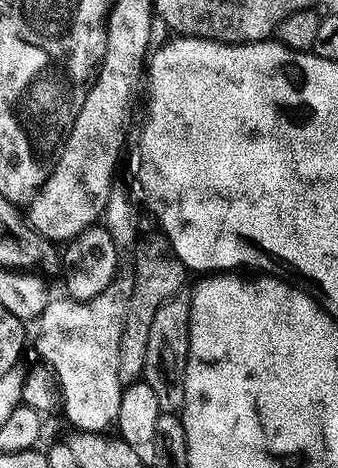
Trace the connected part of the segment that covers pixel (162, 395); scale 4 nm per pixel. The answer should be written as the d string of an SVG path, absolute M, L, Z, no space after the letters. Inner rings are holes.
M187 291L175 292L170 299L158 306L154 323L150 326L150 339L146 345L146 366L143 379L154 389L161 412L179 413L184 407L184 379L190 350L190 310L192 297Z

